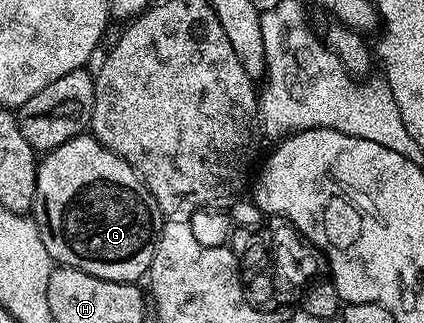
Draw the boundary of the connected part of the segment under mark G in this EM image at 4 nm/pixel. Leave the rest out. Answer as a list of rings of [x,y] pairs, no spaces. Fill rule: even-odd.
[[[88,132],[66,140],[66,144],[47,151],[39,159],[36,167],[36,195],[30,217],[53,263],[78,268],[90,276],[115,282],[139,283],[147,275],[150,260],[154,260],[154,248],[158,244],[162,225],[158,204],[134,168],[130,168],[126,160],[110,152],[110,148],[106,148]]]

